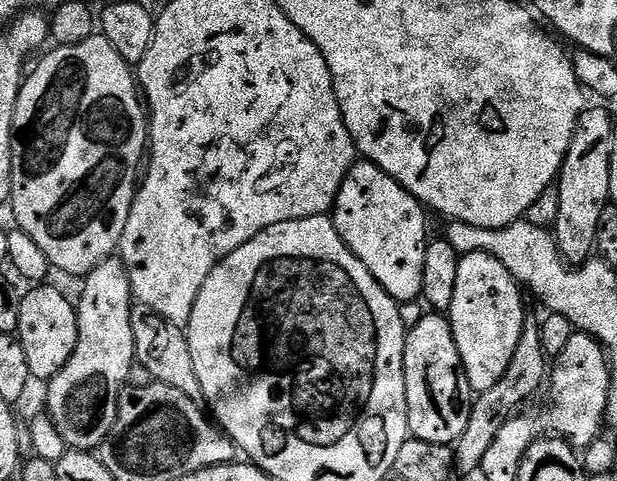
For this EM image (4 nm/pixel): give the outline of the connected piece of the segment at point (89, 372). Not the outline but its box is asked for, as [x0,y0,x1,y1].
[46,258,136,452]

